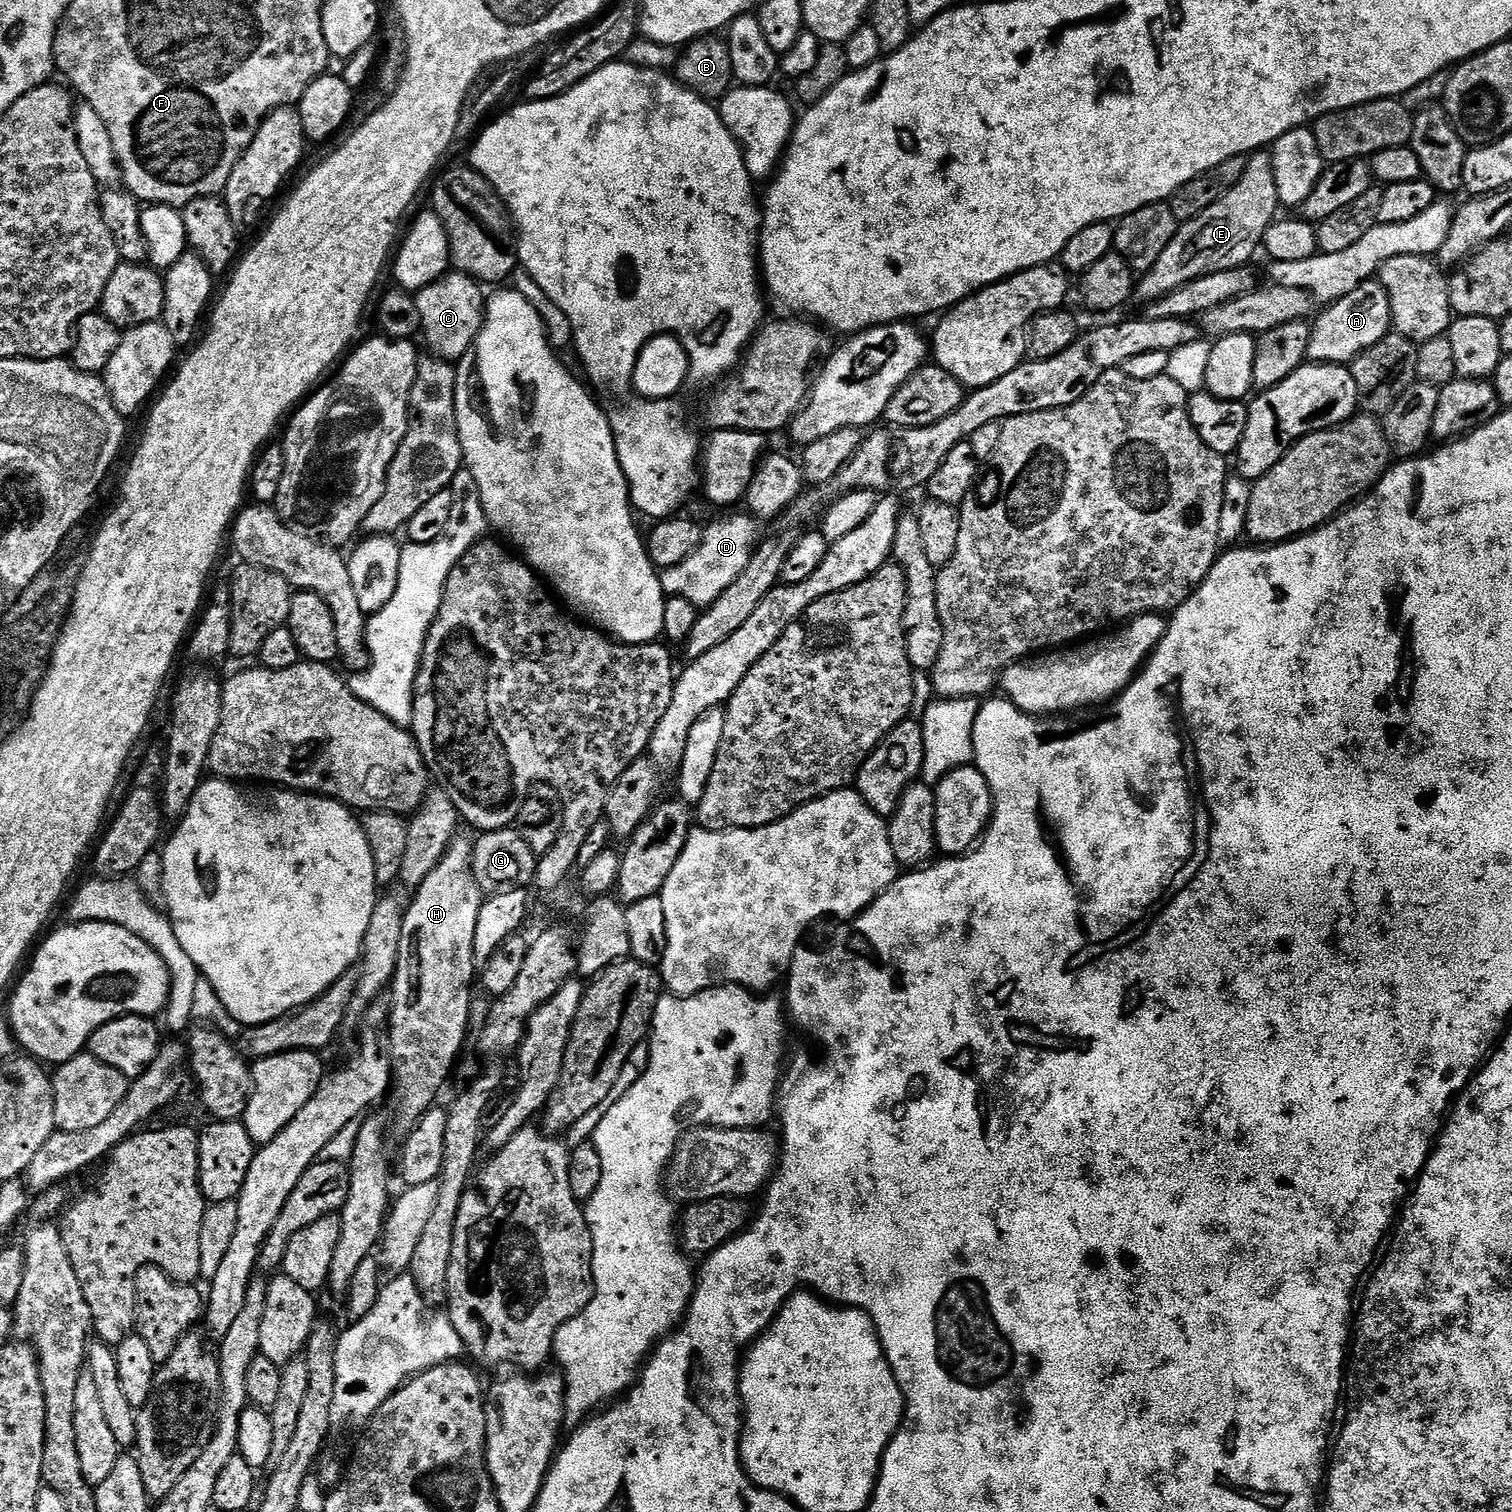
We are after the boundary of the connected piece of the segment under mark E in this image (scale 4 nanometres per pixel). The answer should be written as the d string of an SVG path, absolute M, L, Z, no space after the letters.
M1257 150L1247 157L1246 170L1234 190L1218 198L1210 210L1202 210L1198 218L1183 221L1177 227L1170 246L1162 250L1162 258L1154 262L1151 272L1139 277L1135 299L1146 305L1206 274L1247 265L1247 260L1263 245L1266 230L1277 219L1279 212L1276 211L1281 211L1281 208L1271 151Z

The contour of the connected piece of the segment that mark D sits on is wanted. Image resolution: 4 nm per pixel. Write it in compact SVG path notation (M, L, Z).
M745 514L730 516L707 525L702 542L694 554L686 562L661 571L660 581L664 594L667 597L682 598L697 608L705 608L715 602L749 564L758 543L754 523L755 519Z

